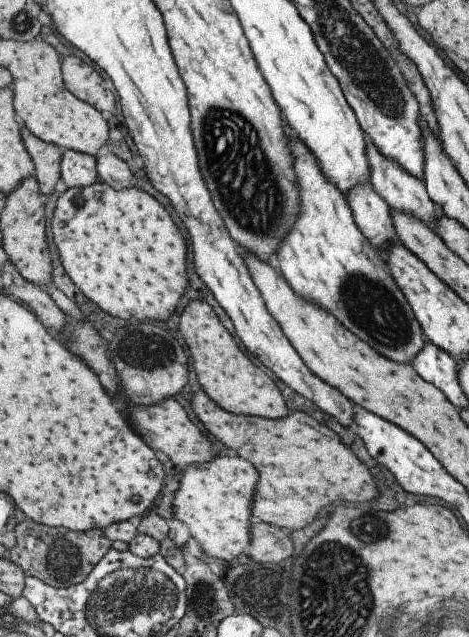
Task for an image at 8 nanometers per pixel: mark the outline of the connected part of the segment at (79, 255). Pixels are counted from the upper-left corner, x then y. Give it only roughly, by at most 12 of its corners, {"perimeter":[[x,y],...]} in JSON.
{"perimeter":[[67,188],[50,231],[73,284],[127,322],[186,289],[186,241],[140,189]]}

